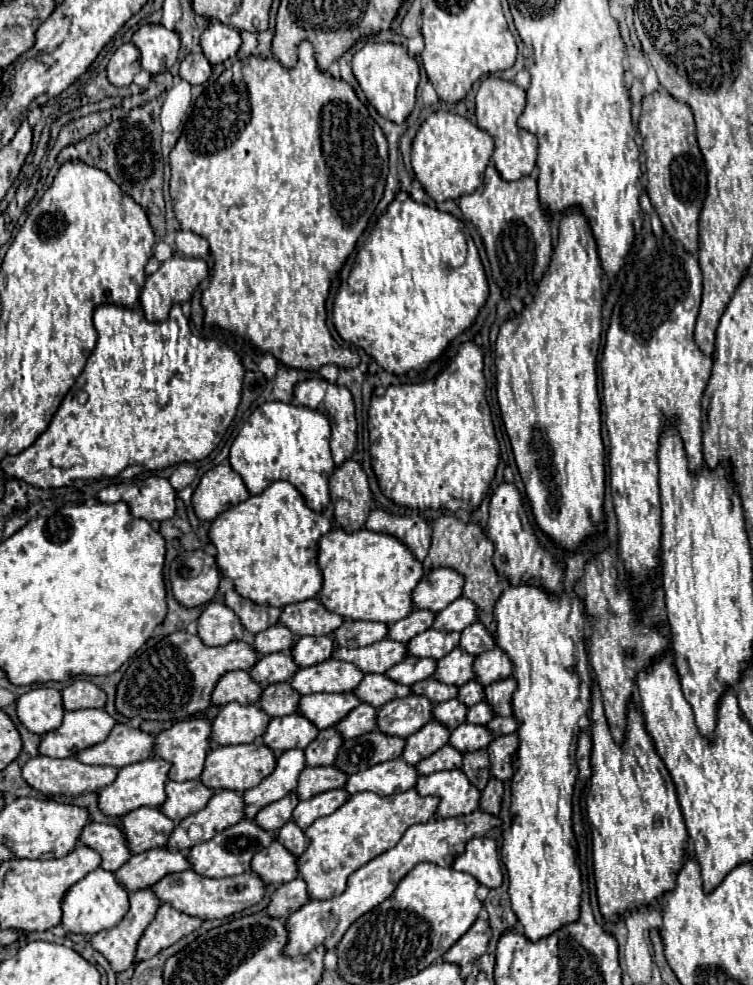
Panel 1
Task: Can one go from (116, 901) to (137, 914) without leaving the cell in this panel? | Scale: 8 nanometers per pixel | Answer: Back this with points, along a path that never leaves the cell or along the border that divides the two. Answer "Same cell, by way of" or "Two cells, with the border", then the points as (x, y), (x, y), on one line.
Two cells, with the border (94, 934), (101, 932), (101, 930), (113, 928), (113, 926), (117, 926), (121, 922), (126, 911), (129, 910), (128, 897), (130, 893)

